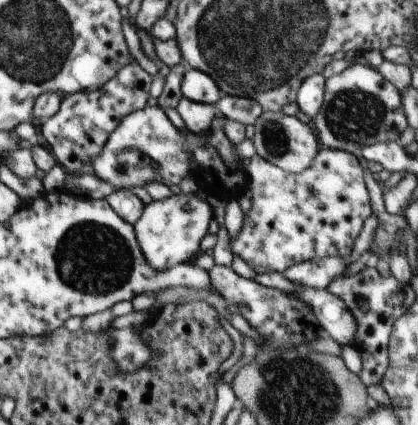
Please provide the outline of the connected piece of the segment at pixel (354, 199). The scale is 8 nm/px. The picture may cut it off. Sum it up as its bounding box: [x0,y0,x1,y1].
[229,147,373,274]

